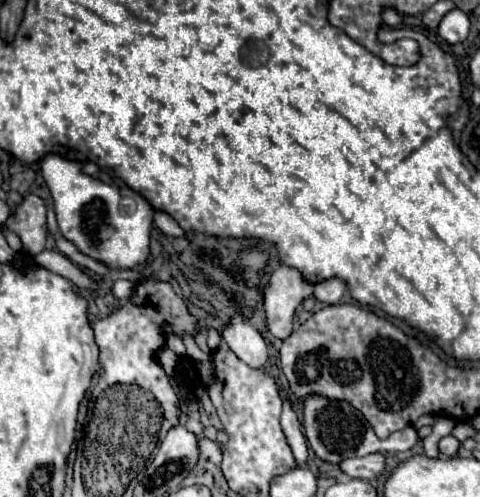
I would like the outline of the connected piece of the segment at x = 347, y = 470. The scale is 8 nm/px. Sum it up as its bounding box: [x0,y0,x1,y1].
[337,453,385,481]

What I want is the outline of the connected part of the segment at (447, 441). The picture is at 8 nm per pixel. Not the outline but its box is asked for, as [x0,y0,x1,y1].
[439,435,461,457]

